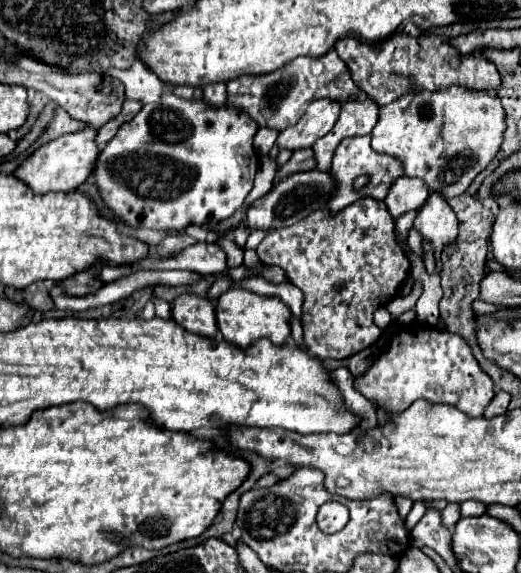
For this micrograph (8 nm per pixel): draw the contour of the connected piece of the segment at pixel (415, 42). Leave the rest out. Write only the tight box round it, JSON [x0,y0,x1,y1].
[334,33,500,105]

